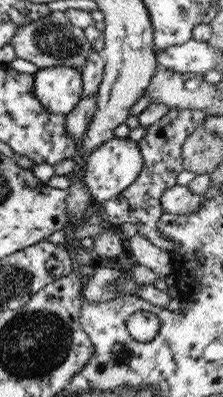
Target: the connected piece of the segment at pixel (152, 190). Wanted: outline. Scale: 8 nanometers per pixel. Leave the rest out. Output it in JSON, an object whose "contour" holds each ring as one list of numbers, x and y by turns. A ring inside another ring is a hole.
{"contour":[[169,108,160,120,143,126,144,136,137,142,142,157,140,172,134,182,121,190,116,197,102,203,101,218,103,223,116,226,130,222,137,228,138,234,145,236,154,246,170,254,175,242,165,237,158,228,157,222,163,213,159,198,165,188,176,185,176,175,183,170,181,146,184,139,207,117,207,112,196,109]]}

